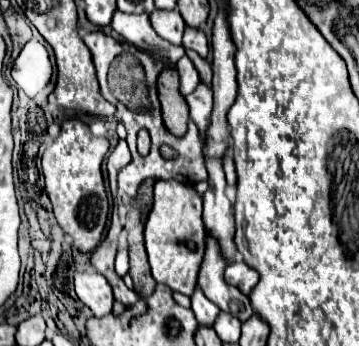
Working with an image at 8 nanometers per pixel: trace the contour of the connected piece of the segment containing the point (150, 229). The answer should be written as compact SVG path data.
M157 180L155 202L145 224L145 246L153 278L167 284L173 292L191 296L197 286L197 272L205 256L205 226L201 220L203 200L191 184L177 180Z

